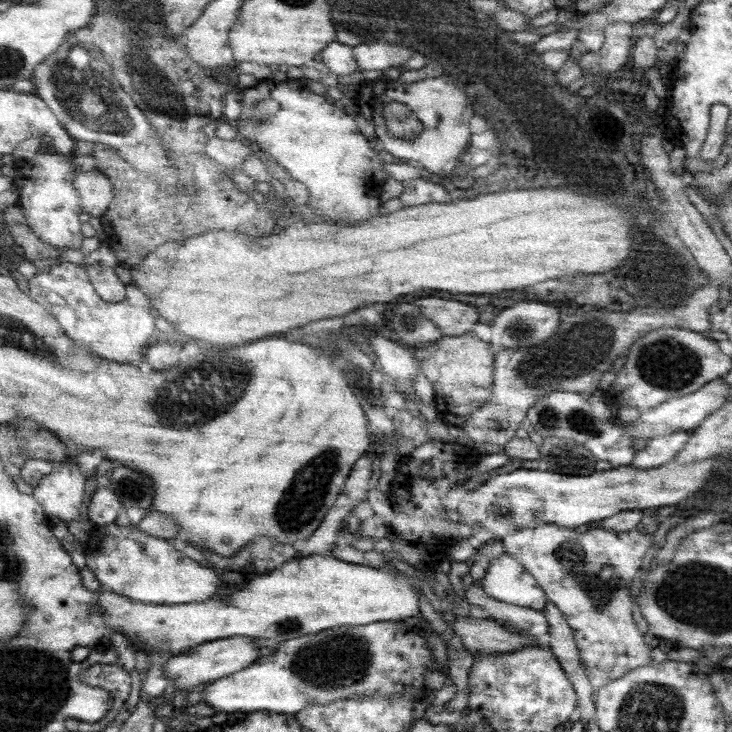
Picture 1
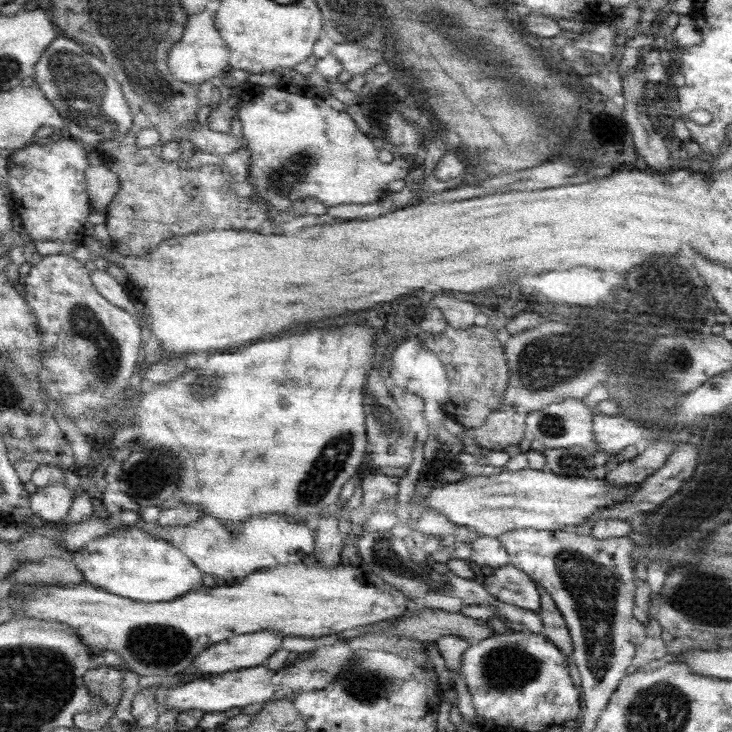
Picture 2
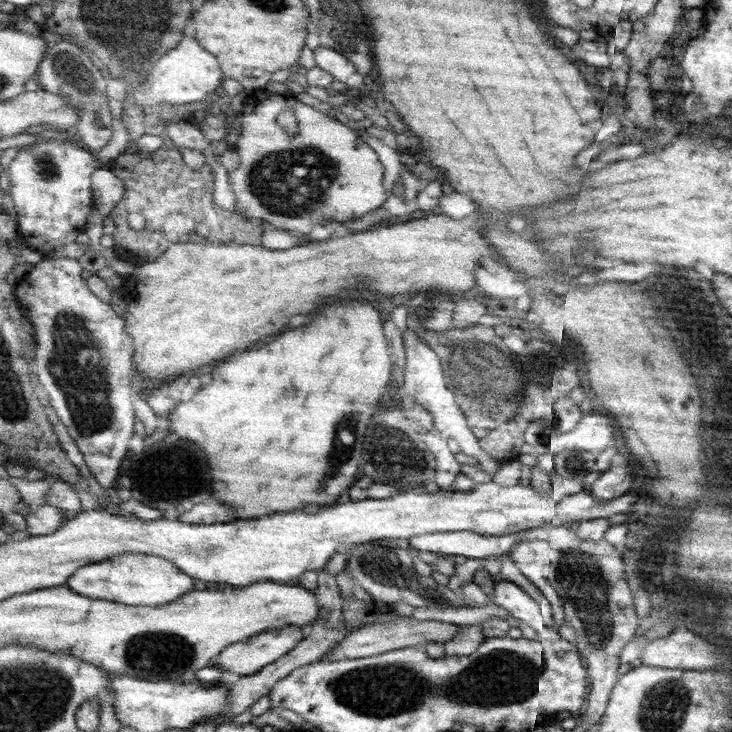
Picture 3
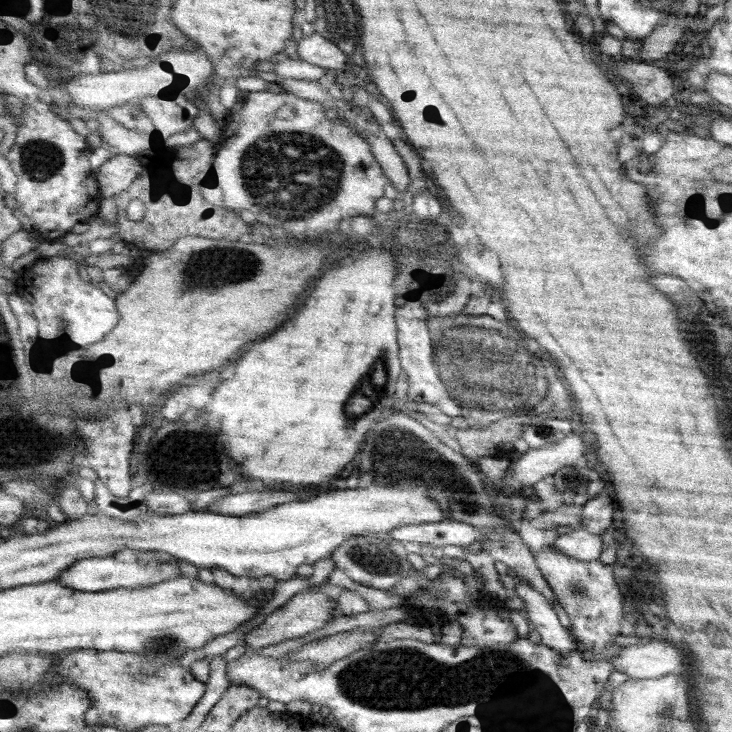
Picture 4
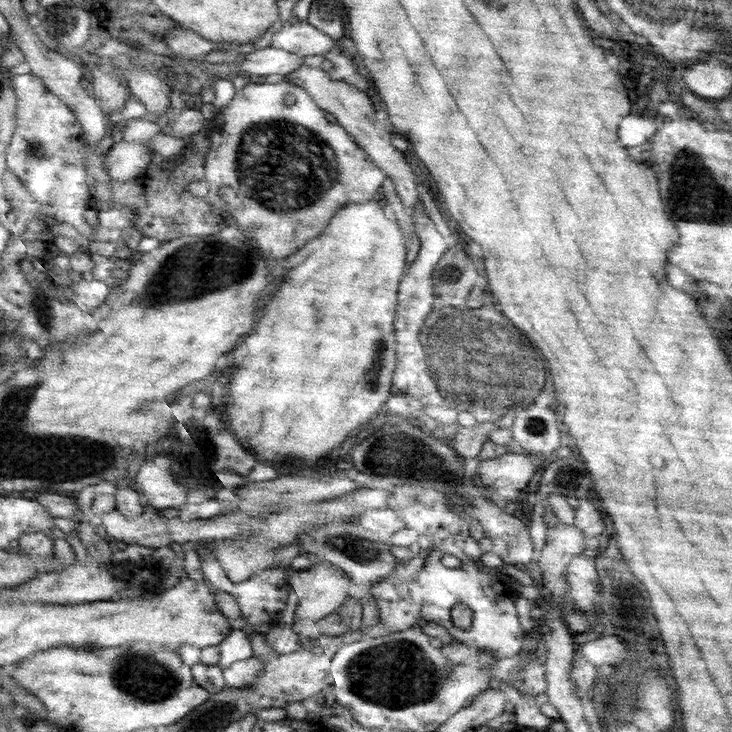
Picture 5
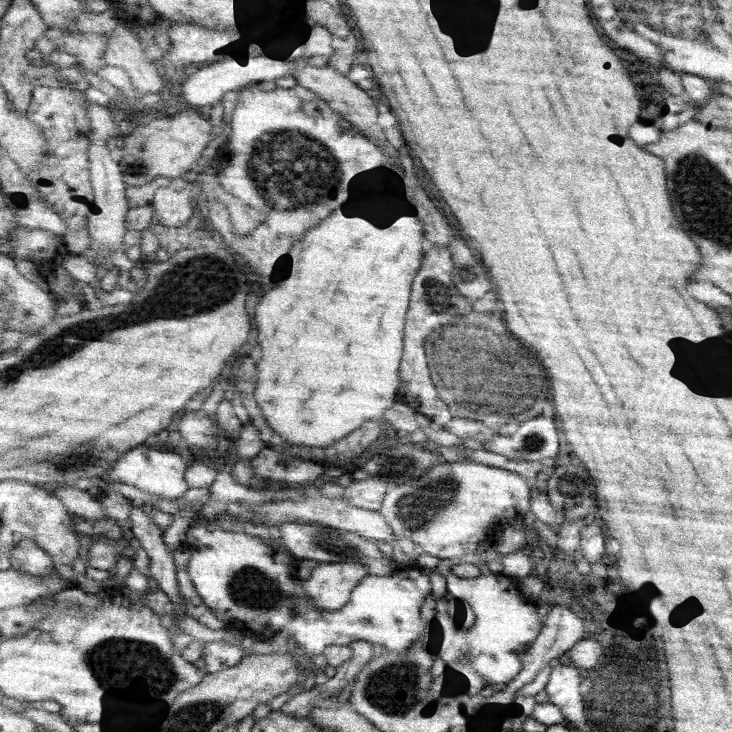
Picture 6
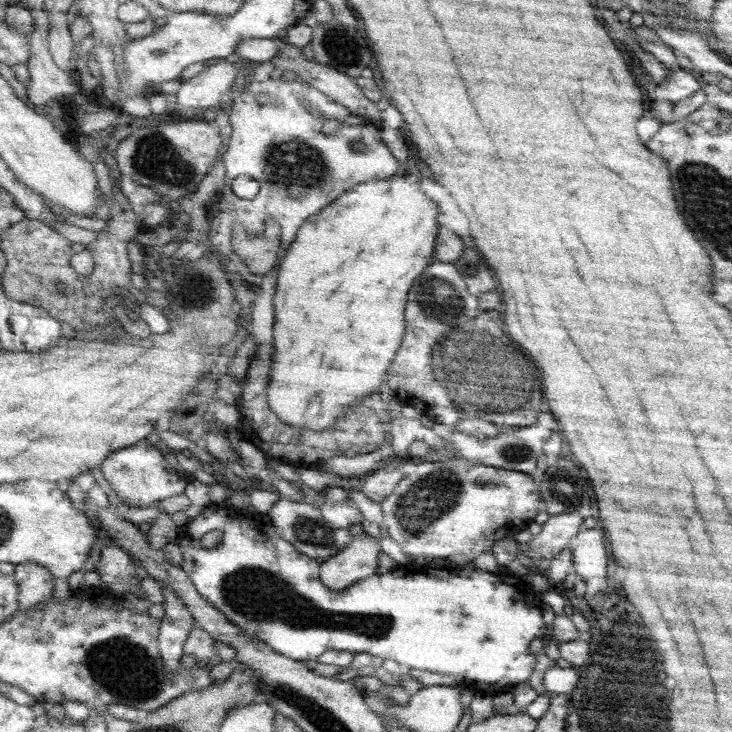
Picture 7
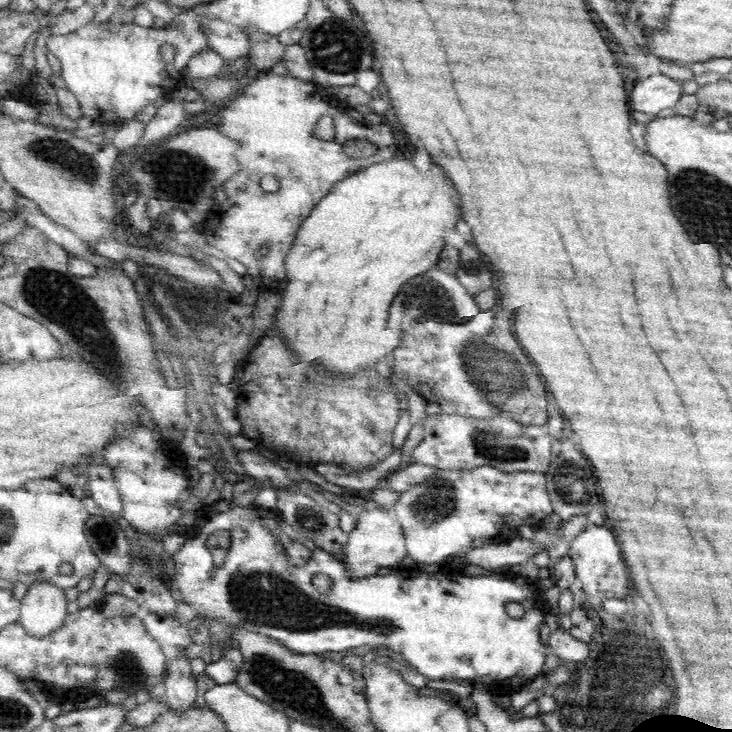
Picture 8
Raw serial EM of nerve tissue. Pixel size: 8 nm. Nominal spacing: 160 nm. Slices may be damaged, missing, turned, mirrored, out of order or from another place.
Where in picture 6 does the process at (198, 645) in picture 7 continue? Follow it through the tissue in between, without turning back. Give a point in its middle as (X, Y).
(219, 656)

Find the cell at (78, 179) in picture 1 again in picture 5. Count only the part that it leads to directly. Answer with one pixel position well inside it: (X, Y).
(127, 162)

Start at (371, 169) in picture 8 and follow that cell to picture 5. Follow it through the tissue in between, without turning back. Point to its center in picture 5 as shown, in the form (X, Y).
(323, 361)

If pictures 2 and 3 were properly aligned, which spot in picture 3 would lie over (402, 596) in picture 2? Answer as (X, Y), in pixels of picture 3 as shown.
(401, 604)

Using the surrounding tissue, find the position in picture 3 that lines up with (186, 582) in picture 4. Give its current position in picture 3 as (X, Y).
(185, 590)

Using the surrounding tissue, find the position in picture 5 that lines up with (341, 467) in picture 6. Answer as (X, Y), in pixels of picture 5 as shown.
(336, 459)

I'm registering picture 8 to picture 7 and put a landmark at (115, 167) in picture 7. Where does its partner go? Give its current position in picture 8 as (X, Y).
(107, 169)

